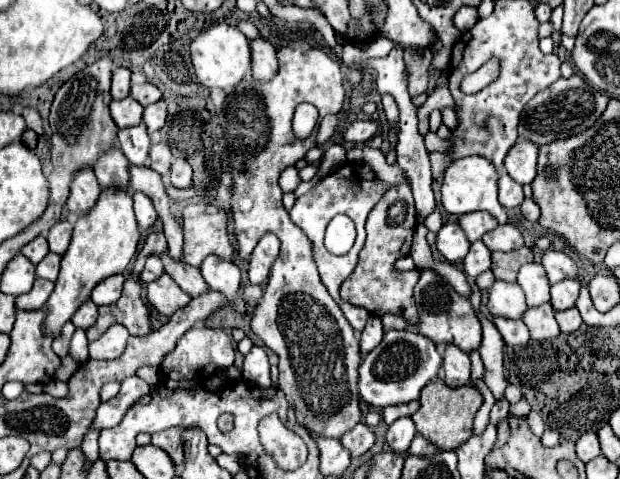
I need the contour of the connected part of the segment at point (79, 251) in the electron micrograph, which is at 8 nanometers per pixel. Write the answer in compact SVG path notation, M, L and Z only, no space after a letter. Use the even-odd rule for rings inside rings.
M92 168L80 170L80 174L72 178L70 196L68 196L66 206L76 214L84 210L88 212L80 214L74 224L74 236L72 236L72 242L66 254L62 256L62 266L60 266L60 274L56 280L56 288L46 302L48 318L44 320L44 332L52 336L60 334L60 328L72 318L72 314L80 308L80 304L84 304L90 298L92 288L100 280L112 274L122 274L128 268L128 262L136 254L138 240L140 240L138 222L132 210L132 194L120 188L104 188L100 192L100 184L96 182Z

